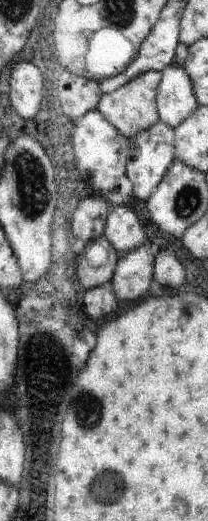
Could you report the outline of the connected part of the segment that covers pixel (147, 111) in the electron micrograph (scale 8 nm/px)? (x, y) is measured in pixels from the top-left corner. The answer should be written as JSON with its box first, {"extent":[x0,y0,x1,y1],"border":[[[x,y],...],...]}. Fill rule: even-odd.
{"extent":[97,71,162,138],"border":[[[147,71],[135,80],[112,93],[102,94],[97,103],[98,111],[123,135],[133,138],[139,131],[146,131],[158,121],[156,94],[162,76],[157,71]]]}

